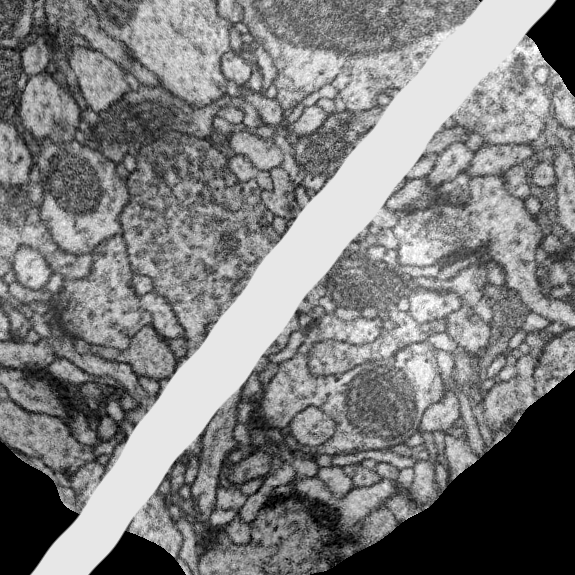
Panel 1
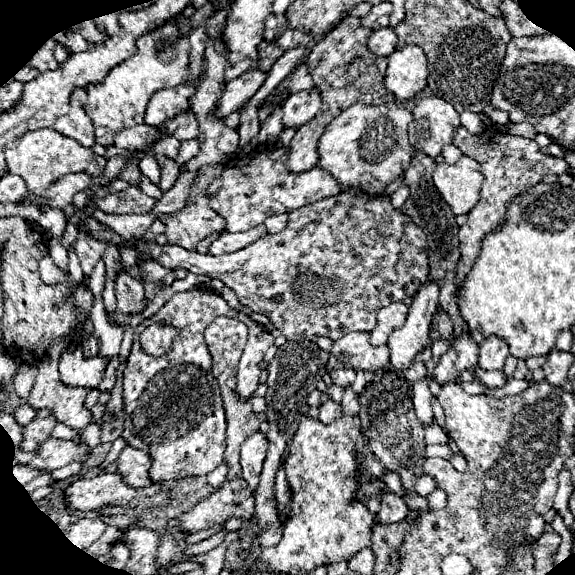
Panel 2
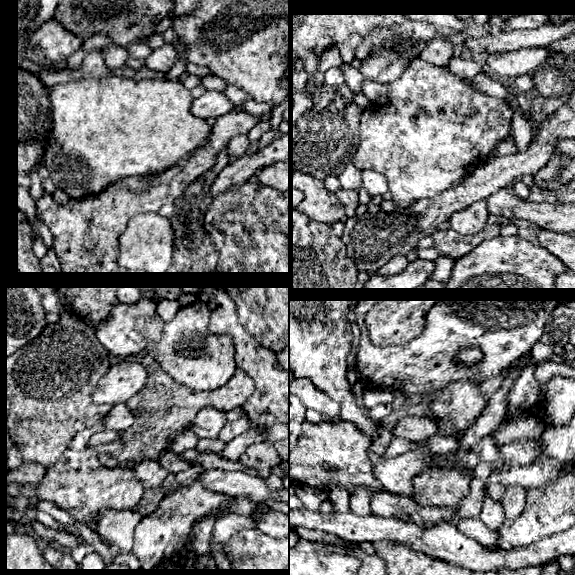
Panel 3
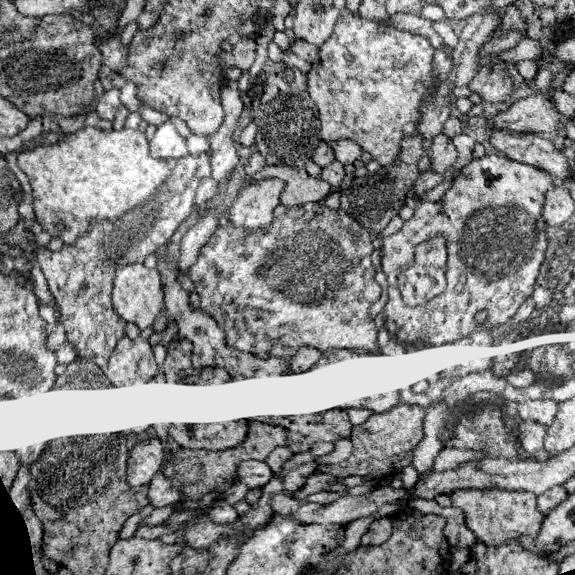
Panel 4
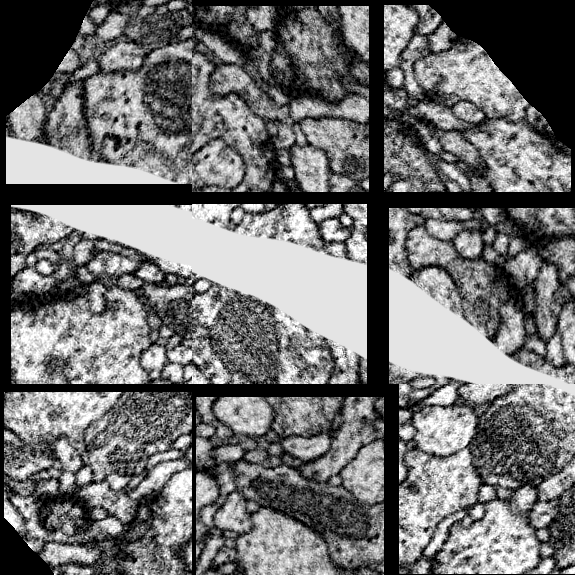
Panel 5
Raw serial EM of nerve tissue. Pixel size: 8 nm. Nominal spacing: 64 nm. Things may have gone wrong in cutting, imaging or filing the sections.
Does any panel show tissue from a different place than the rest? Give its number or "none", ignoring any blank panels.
none

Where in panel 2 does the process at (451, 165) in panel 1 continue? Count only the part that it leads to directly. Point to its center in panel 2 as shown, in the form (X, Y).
(393, 508)

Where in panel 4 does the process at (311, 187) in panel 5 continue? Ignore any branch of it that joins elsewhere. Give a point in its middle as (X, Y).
(383, 400)

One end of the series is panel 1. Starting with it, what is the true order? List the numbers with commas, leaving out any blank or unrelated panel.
1, 2, 3, 4, 5

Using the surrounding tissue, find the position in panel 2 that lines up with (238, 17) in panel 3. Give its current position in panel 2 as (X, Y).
(535, 447)

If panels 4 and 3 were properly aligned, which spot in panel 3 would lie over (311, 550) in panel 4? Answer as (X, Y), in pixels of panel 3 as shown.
(215, 515)

